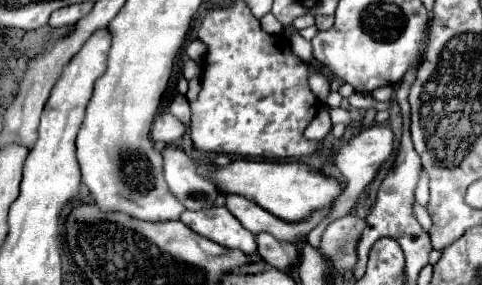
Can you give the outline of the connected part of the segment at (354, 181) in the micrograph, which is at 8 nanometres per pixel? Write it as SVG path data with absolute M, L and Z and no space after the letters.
M375 124L375 126L365 128L363 132L359 132L349 144L345 144L337 152L335 164L343 172L343 176L349 180L349 186L346 187L335 201L331 214L307 235L306 240L310 245L318 247L321 242L321 234L327 225L350 213L354 206L355 198L359 196L359 190L363 190L363 186L367 186L377 176L379 168L391 158L391 154L393 154L393 138L395 138L395 134L393 134L393 130L387 124Z

